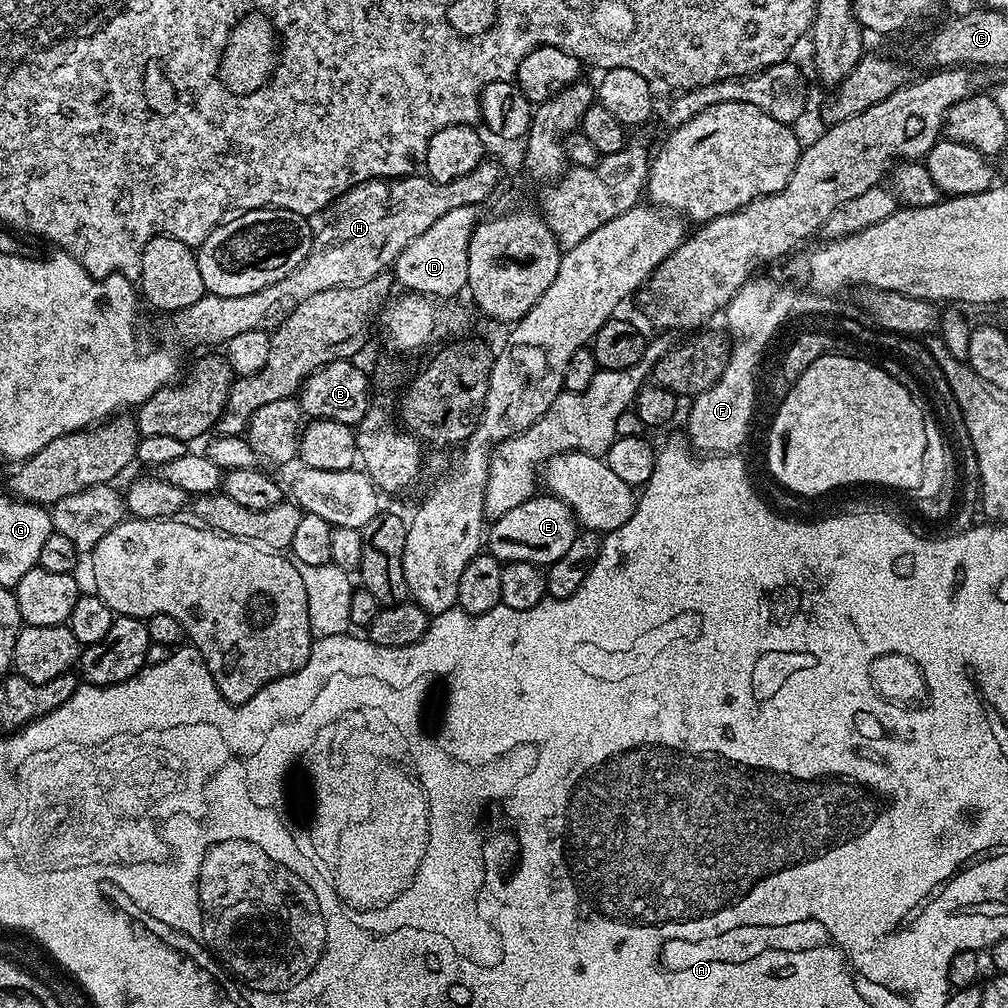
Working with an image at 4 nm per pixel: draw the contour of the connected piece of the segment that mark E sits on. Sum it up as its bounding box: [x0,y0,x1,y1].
[486,494,578,566]

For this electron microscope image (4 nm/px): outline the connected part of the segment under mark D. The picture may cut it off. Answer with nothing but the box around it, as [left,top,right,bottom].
[394,205,478,298]

